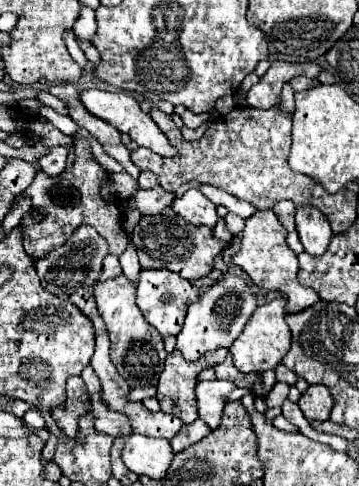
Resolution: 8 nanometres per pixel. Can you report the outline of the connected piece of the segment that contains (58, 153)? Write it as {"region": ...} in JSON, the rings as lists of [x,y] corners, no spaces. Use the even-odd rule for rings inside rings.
{"region":[[[53,146],[47,150],[45,156],[39,158],[37,164],[49,176],[59,176],[67,164],[67,154],[69,154],[69,146]]]}

